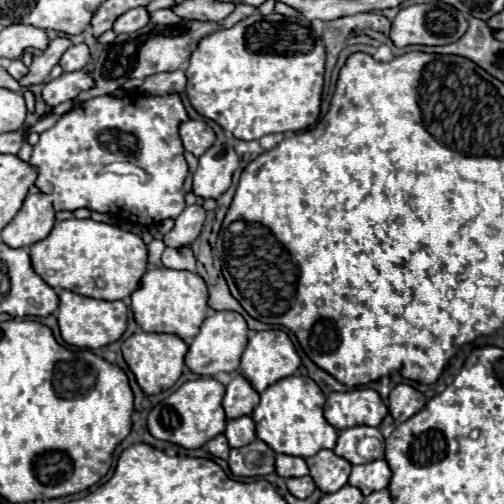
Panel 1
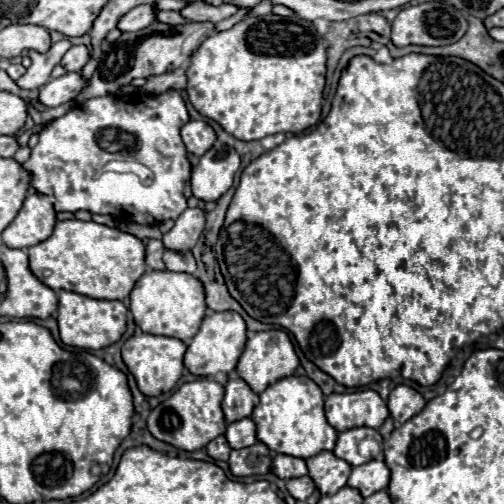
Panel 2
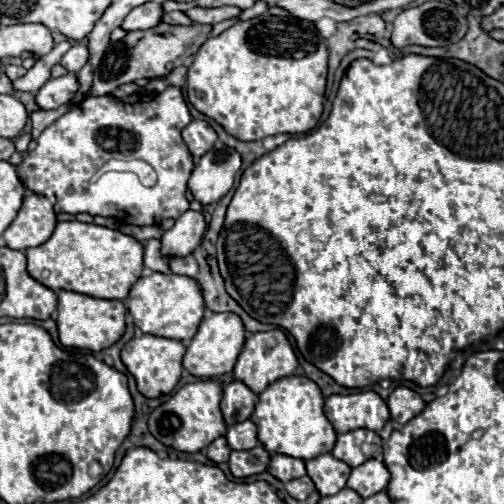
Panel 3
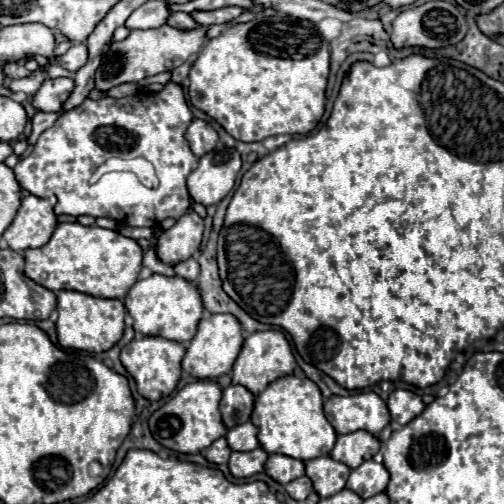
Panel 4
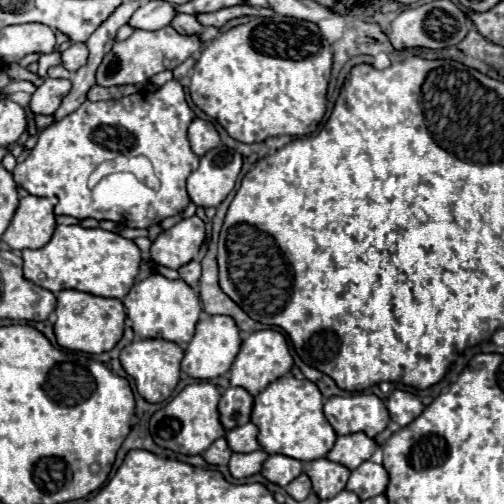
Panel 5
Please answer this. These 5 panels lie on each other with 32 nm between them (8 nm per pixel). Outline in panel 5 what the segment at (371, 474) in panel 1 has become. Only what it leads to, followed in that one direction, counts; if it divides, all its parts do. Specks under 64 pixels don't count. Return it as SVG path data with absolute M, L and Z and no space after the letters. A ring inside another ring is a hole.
M364 462L356 470L352 470L346 490L358 494L360 500L368 500L372 496L378 496L386 490L388 486L388 472L382 464L374 462Z

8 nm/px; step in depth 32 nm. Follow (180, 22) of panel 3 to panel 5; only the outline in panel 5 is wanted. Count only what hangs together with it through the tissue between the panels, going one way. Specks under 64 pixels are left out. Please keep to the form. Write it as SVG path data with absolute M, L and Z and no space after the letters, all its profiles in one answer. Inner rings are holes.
M176 14L172 18L170 26L176 28L178 32L182 32L182 34L196 34L196 32L202 30L202 26L198 24L198 20L194 16L190 16L190 14Z

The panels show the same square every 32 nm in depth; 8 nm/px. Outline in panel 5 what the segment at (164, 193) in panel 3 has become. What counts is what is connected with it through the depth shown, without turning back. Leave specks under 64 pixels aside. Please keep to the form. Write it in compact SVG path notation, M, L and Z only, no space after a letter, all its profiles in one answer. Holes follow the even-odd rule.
M178 80L166 82L152 94L138 92L120 100L86 100L76 112L54 122L40 134L30 156L16 164L14 180L34 196L44 196L46 186L58 198L54 214L68 214L78 220L112 220L130 228L160 224L164 218L180 214L190 204L186 178L198 164L198 156L190 150L186 138L192 118L194 112L190 110ZM118 156L146 156L154 164L160 190L150 190L132 174L122 172L108 174L94 188L88 188L88 174L102 162Z

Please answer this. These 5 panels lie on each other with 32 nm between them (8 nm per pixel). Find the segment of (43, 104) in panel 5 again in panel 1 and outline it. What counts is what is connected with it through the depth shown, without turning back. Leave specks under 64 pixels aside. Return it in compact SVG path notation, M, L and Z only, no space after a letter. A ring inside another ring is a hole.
M76 70L70 74L62 74L56 80L46 82L42 90L42 98L48 106L58 106L66 100L74 100L82 90L90 90L94 84L92 72L88 70Z

